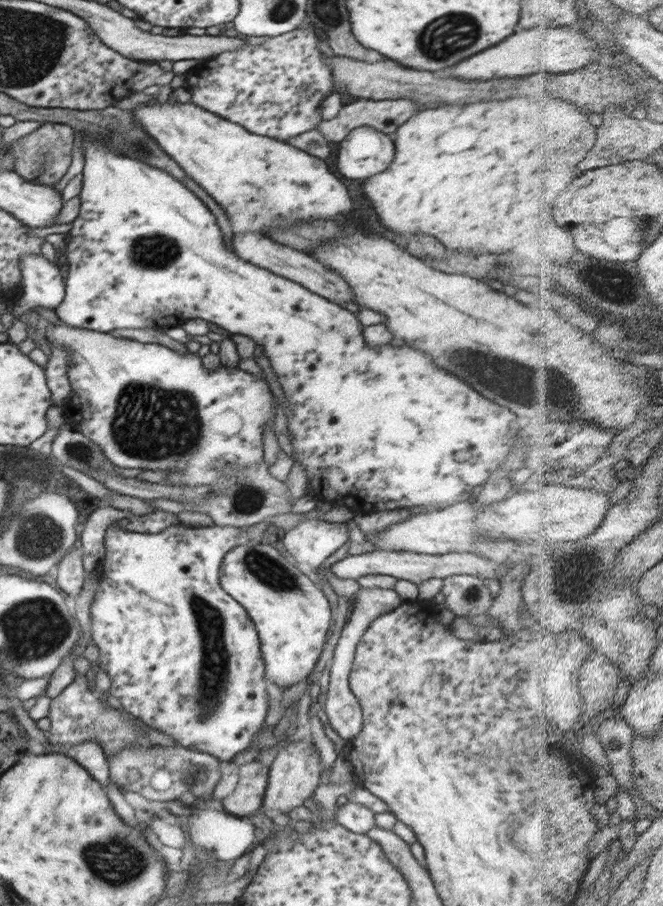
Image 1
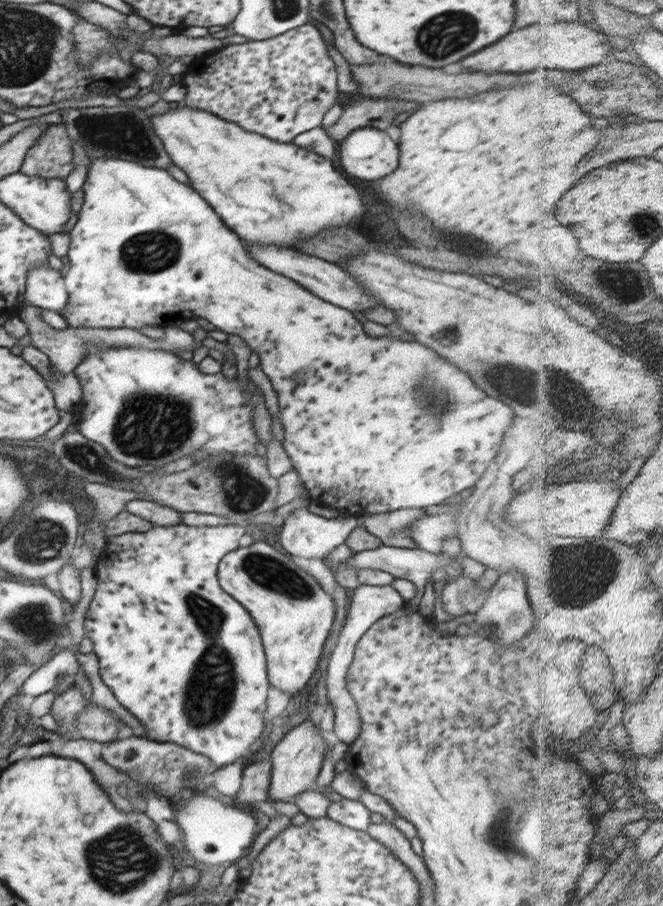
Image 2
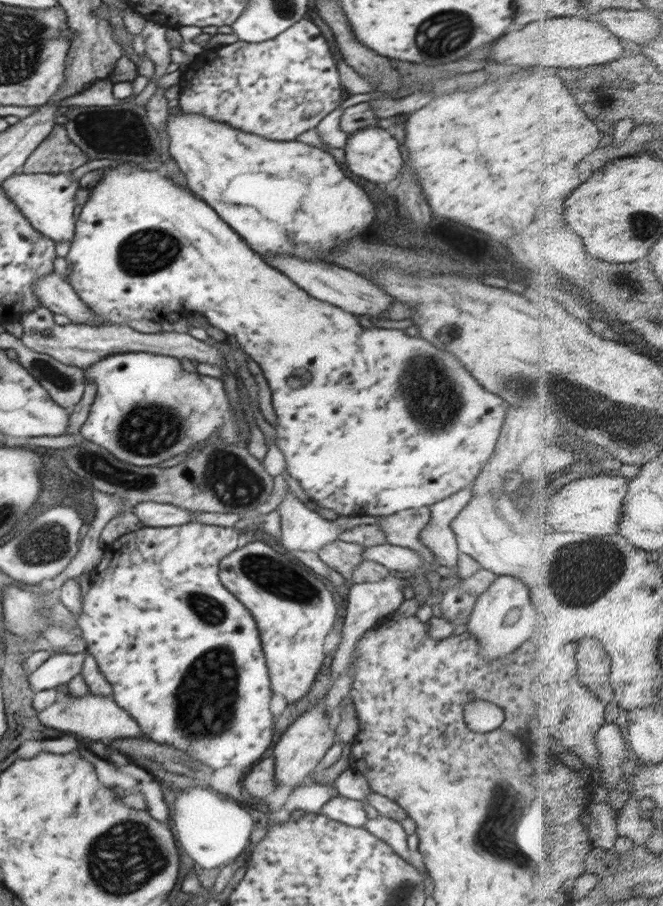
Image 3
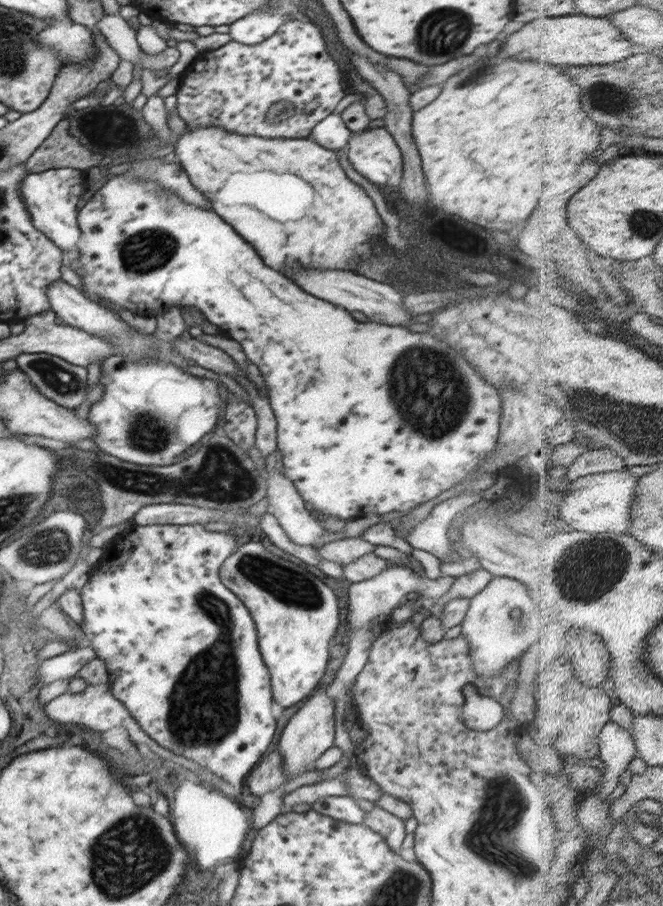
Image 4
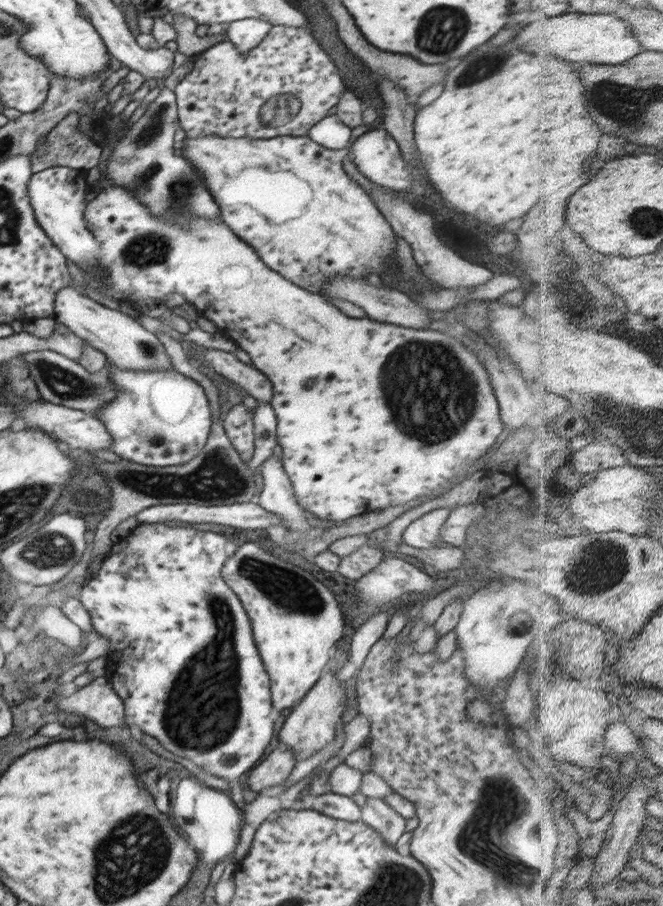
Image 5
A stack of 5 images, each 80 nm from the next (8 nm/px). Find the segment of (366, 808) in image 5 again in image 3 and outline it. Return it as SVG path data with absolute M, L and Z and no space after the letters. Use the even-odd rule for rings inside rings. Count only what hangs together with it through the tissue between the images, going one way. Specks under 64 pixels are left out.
M378 815L376 819L368 819L364 827L376 838L386 842L400 858L411 864L412 856L407 841L409 836L398 820Z

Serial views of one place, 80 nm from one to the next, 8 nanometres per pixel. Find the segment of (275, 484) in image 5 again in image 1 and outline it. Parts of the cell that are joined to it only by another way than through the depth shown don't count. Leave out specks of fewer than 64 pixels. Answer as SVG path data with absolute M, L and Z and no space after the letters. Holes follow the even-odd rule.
M310 518L302 519L286 532L280 543L285 551L298 562L317 569L349 539L346 523L326 523Z

